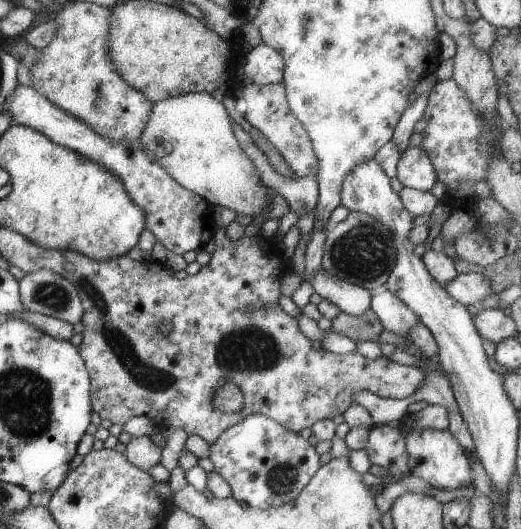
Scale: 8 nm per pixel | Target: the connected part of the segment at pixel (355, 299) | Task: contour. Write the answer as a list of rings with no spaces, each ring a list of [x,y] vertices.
[[[322,267],[310,279],[313,292],[320,295],[322,300],[334,303],[340,312],[352,317],[358,317],[369,308],[371,293],[366,289],[328,275]]]

